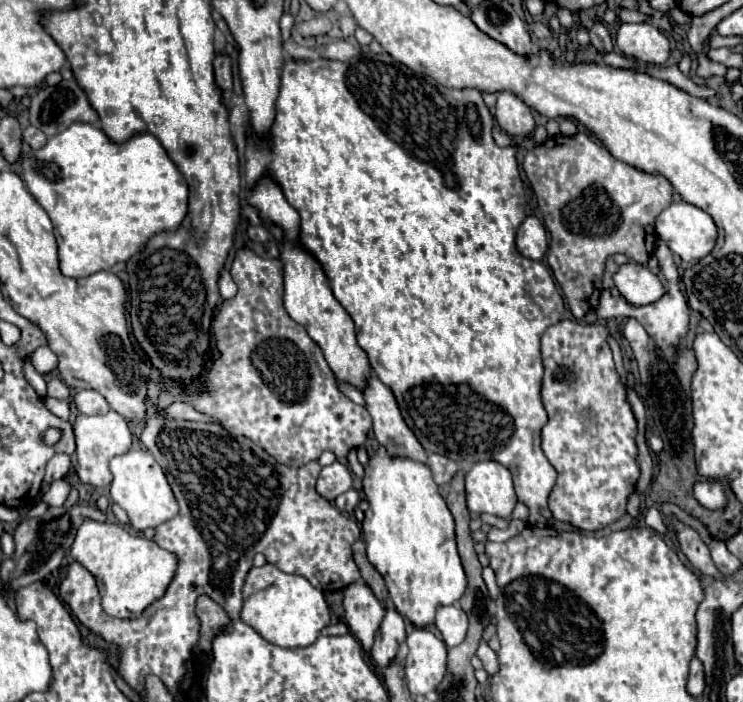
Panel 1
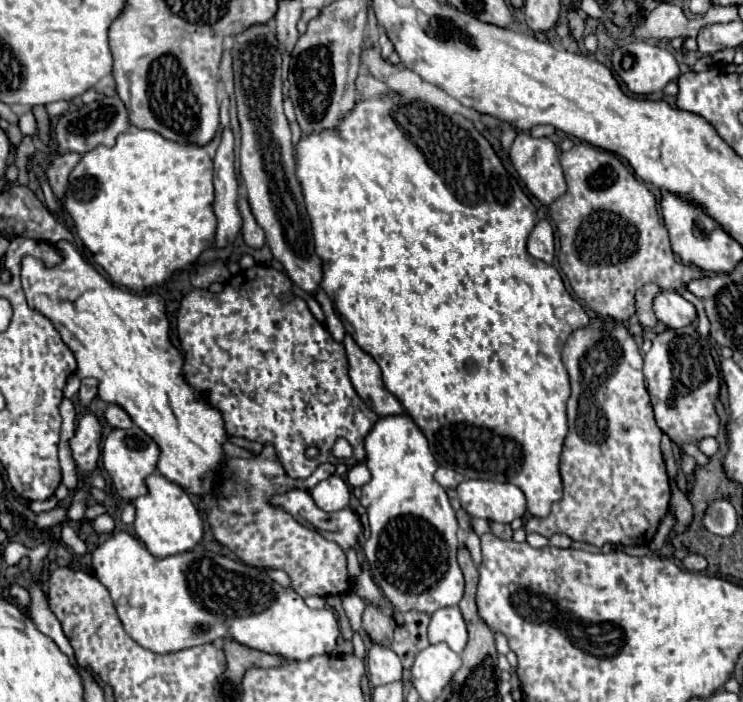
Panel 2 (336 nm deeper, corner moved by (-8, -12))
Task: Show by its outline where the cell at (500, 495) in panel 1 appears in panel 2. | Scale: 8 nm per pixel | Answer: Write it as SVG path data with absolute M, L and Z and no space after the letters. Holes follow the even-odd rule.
M465 480L457 486L461 506L477 518L509 524L525 514L525 494L513 484Z

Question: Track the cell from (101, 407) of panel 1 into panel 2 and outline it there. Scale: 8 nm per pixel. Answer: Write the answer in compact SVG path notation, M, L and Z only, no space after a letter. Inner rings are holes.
M111 404L111 406L107 408L105 418L107 418L107 422L109 422L113 428L131 428L131 426L133 426L131 416L129 416L121 406L117 406L117 404Z

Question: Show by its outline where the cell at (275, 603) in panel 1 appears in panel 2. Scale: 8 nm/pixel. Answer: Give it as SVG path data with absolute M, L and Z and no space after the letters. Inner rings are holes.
M113 532L93 552L93 570L97 578L101 574L101 584L109 590L127 634L155 654L171 654L201 644L213 644L227 640L229 636L247 648L279 654L287 660L309 660L319 654L335 654L339 624L331 610L309 608L293 588L283 588L263 570L227 556L199 548L157 560L139 538L127 532Z

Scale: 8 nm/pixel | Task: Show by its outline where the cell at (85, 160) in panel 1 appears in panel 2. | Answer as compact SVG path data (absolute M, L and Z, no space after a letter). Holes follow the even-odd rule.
M225 97L221 104L219 134L205 146L173 142L153 130L135 128L119 134L115 146L97 146L95 150L83 154L81 162L73 168L65 208L75 222L83 246L115 284L135 292L163 286L175 276L175 272L187 270L191 264L195 264L201 252L213 242L213 158L221 142L221 130L230 123L229 106L230 101Z

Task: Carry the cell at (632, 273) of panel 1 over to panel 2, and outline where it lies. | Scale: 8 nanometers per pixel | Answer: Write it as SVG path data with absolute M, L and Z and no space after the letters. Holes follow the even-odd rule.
M673 290L659 292L655 296L653 310L657 314L657 320L661 320L671 330L689 326L697 316L695 306L687 302L679 292L673 292Z

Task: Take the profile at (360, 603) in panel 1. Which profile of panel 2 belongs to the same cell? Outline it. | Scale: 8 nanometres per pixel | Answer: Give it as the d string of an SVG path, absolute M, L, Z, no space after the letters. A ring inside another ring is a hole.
M371 644L366 658L369 682L373 686L383 686L391 682L401 682L403 668L393 650L383 644Z

